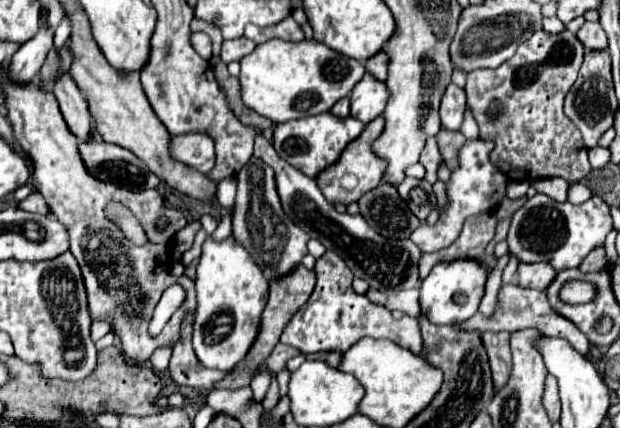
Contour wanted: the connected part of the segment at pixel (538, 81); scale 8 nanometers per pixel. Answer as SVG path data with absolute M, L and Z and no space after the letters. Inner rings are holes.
M540 30L530 40L522 42L516 54L498 68L468 72L464 88L468 108L480 126L480 138L494 142L494 150L490 152L492 164L510 180L534 182L538 178L560 176L572 184L592 172L582 134L562 110L564 96L576 82L582 60L584 46L580 46L580 40L572 32L548 34ZM494 100L498 100L502 108L500 116L490 120L488 108Z

